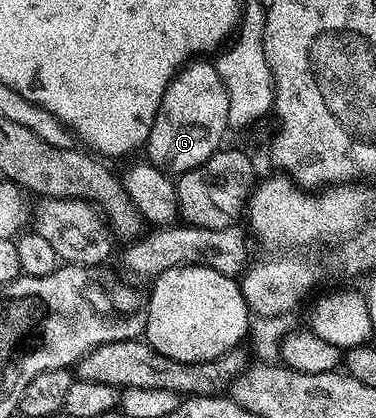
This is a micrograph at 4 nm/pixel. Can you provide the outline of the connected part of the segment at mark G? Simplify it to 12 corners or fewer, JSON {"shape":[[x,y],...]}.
{"shape":[[209,60],[179,69],[144,146],[167,175],[200,167],[228,133]]}

